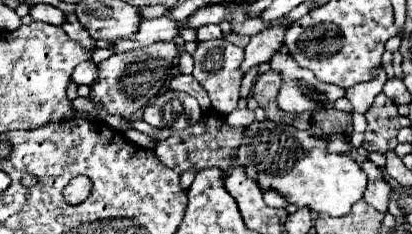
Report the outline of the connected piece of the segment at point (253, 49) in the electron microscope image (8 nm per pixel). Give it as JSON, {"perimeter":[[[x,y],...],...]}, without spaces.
{"perimeter":[[[291,21],[267,27],[261,33],[251,37],[249,45],[245,47],[245,61],[241,65],[243,73],[247,73],[255,65],[261,65],[261,63],[269,61],[275,53],[279,53],[283,49],[283,45],[285,45],[285,29],[289,29],[289,23]]]}

